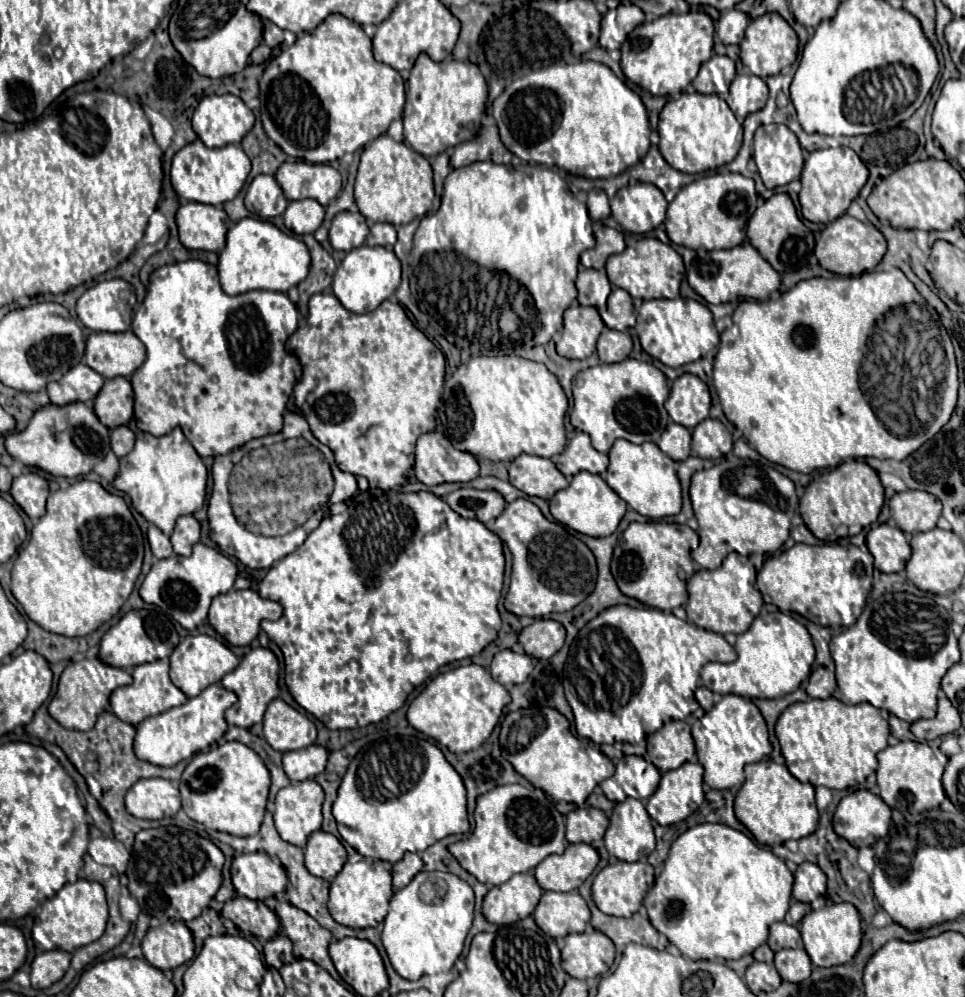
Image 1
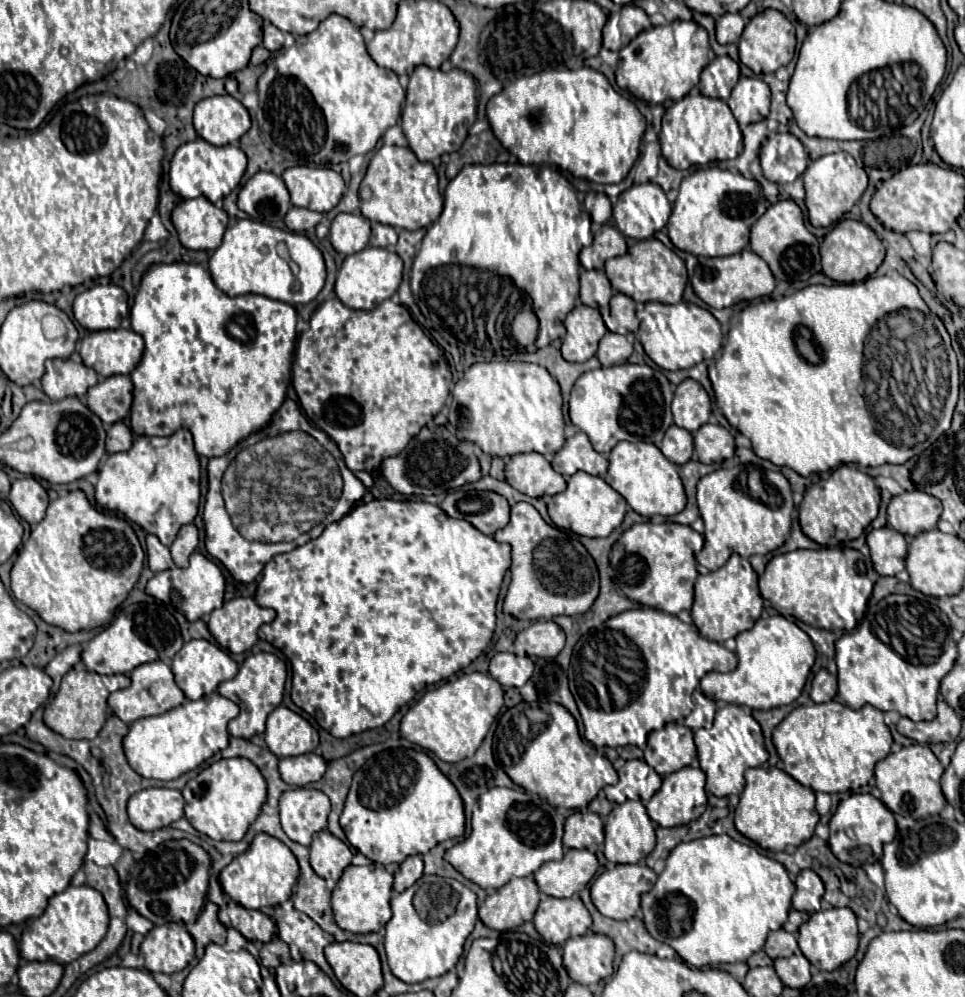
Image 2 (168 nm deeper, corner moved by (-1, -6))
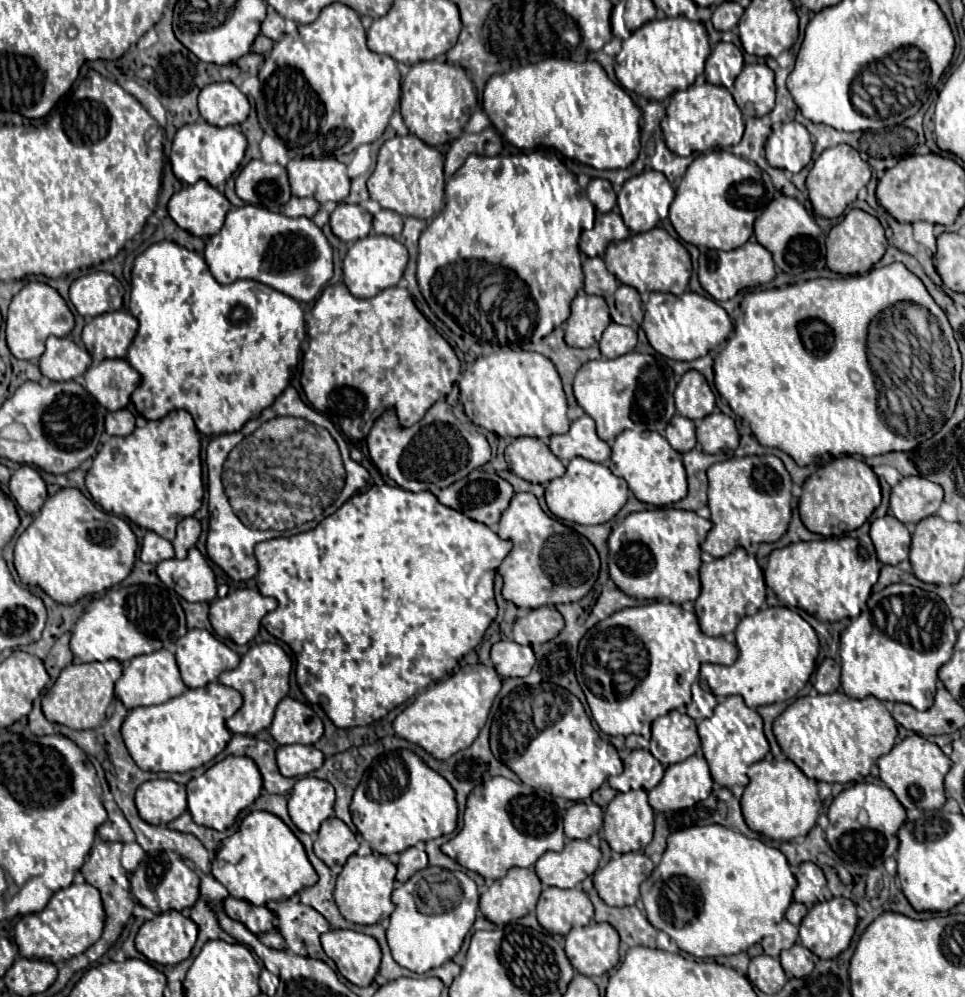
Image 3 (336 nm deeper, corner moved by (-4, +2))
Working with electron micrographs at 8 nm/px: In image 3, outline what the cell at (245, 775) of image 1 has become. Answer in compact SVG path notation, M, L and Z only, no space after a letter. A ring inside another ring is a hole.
M226 756L222 762L216 762L212 768L208 768L202 776L192 778L186 784L186 788L188 788L188 812L192 814L194 822L224 832L236 822L240 812L252 806L252 802L260 796L262 778L252 758Z

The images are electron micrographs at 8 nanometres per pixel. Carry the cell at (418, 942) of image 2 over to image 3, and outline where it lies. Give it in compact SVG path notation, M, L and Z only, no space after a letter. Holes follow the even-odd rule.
M428 868L420 870L408 882L400 884L398 888L394 888L392 902L396 902L396 910L392 912L390 926L386 930L388 944L390 944L390 950L392 950L392 958L400 966L404 966L404 968L408 968L408 970L412 970L416 974L424 974L430 968L438 968L438 966L442 966L444 962L452 960L458 954L458 950L460 950L460 946L462 946L470 926L476 920L476 908L478 908L476 884L466 874L460 872L456 876L464 876L462 900L456 906L452 906L448 912L442 912L442 914L422 914L416 908L412 892L414 892L414 886L420 880L420 876L426 876L426 874L428 874ZM444 914L448 914L448 920L444 920Z

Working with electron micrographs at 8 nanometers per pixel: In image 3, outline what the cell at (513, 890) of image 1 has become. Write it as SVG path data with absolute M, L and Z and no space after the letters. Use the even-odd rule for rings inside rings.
M510 868L502 880L492 882L492 886L488 886L488 890L480 896L480 912L496 926L504 926L532 912L536 908L540 892L542 892L542 886L534 868Z

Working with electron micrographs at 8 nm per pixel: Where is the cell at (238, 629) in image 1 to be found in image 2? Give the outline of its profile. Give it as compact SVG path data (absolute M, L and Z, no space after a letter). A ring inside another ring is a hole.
M233 598L209 614L207 626L221 648L227 648L231 654L241 654L251 650L251 646L257 642L259 626L271 622L273 618L275 618L275 612L271 608L257 606L253 598Z

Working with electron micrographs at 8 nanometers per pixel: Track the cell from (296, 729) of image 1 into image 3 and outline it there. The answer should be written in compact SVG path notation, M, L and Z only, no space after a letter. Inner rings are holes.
M284 698L276 706L270 736L278 744L316 744L324 732L316 712L294 698Z

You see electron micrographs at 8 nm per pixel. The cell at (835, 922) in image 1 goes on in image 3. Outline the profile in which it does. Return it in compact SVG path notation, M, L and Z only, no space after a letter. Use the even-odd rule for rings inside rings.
M832 898L832 900L826 900L826 902L818 902L804 916L804 920L798 926L799 941L808 950L812 950L818 958L832 960L850 946L852 936L856 932L856 924L858 924L858 914L856 914L856 904L852 900L848 900L848 898Z

